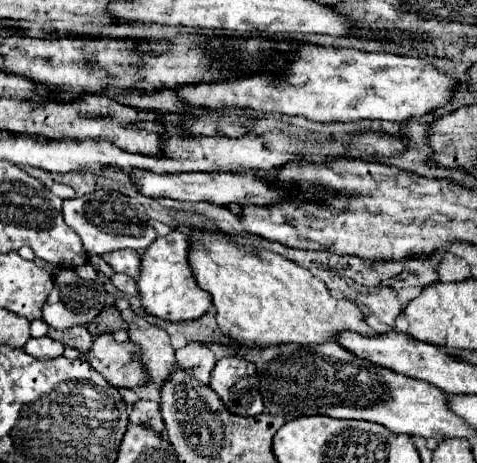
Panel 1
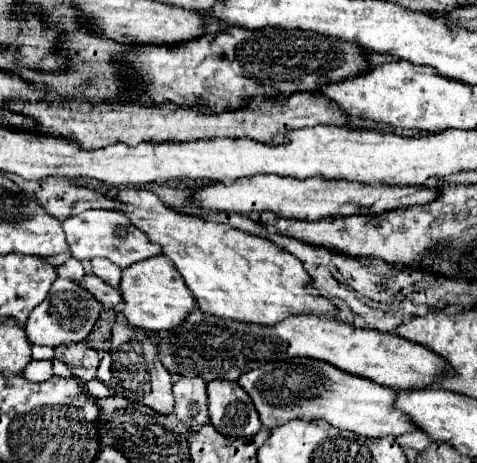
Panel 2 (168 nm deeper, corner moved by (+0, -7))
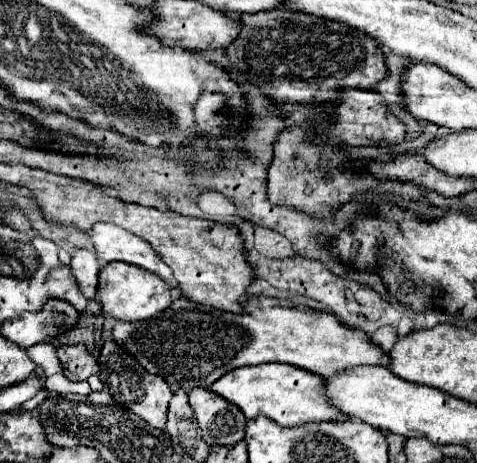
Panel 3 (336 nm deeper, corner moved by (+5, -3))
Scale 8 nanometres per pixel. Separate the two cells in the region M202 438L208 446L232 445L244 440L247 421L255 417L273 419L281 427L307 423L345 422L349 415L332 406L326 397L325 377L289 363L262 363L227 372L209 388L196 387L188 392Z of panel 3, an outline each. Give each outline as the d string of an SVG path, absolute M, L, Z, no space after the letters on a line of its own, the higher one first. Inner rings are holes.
M262 363L227 372L210 386L213 394L228 399L244 412L248 420L263 416L273 419L281 427L293 427L307 423L345 422L349 415L332 406L326 397L325 377L289 363Z
M196 387L188 392L188 397L208 446L227 446L244 440L248 418L235 403L213 394L210 387Z

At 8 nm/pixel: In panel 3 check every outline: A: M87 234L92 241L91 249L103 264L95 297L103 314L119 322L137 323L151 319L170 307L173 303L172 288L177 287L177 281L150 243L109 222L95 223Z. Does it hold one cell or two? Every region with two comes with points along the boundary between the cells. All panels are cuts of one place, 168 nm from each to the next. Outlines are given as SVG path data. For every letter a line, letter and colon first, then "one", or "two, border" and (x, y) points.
A: two, border (103, 264), (111, 261), (130, 262), (133, 265), (157, 274), (171, 288)

